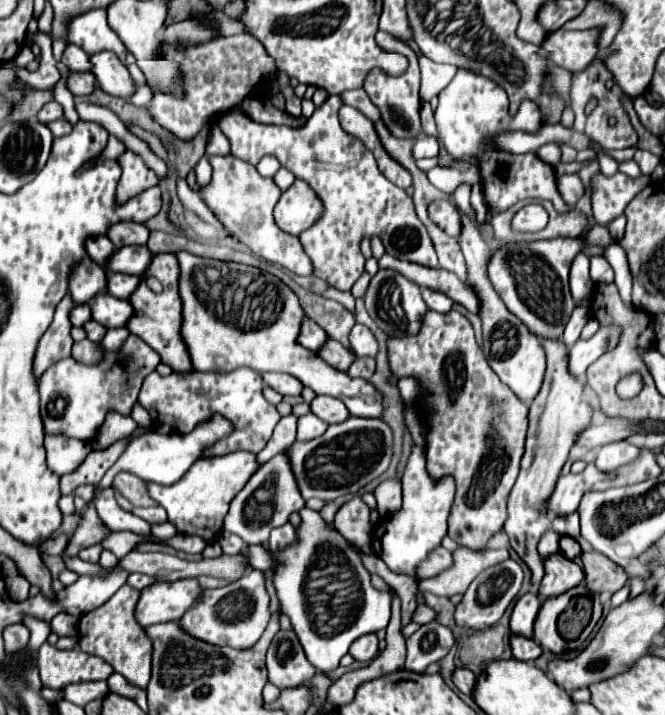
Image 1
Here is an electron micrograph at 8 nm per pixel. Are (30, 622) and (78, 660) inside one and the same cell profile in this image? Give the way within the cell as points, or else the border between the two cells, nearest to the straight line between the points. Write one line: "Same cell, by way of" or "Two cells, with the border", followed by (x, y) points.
Two cells, with the border (34, 661), (34, 659), (37, 657), (38, 651), (40, 650), (40, 647), (46, 642)

